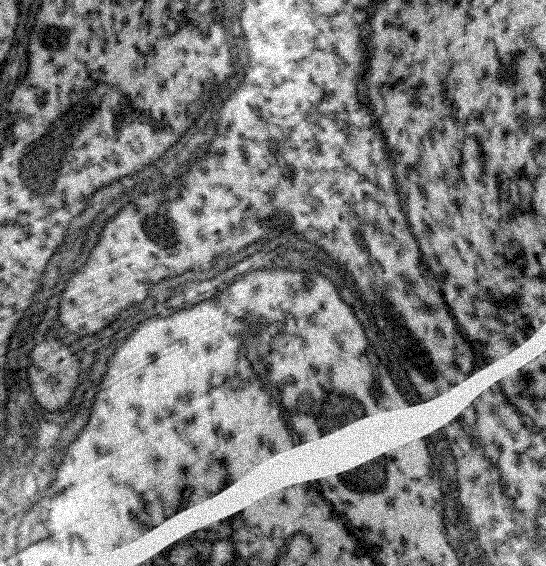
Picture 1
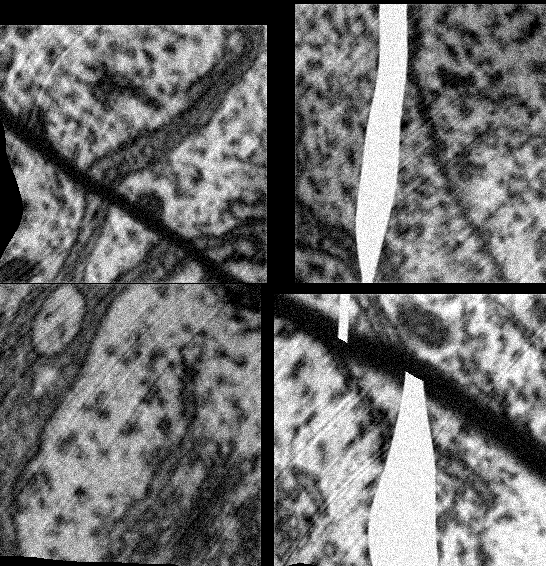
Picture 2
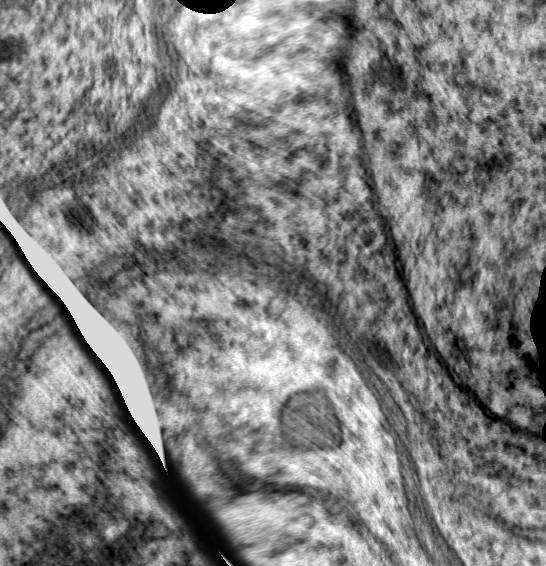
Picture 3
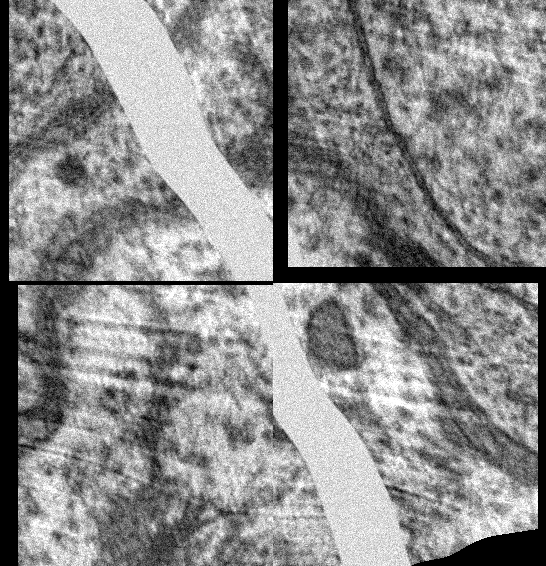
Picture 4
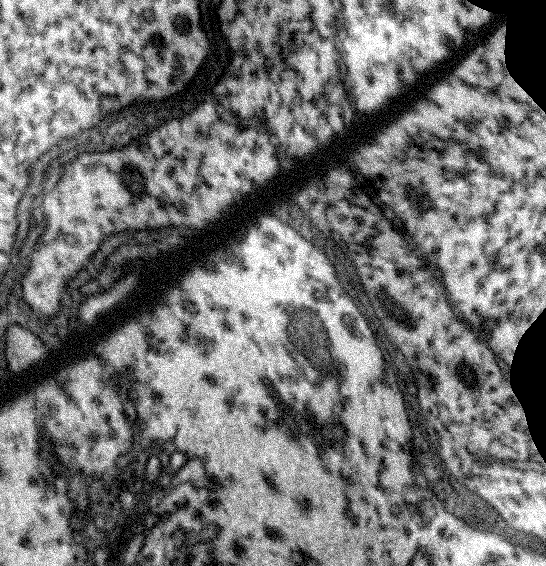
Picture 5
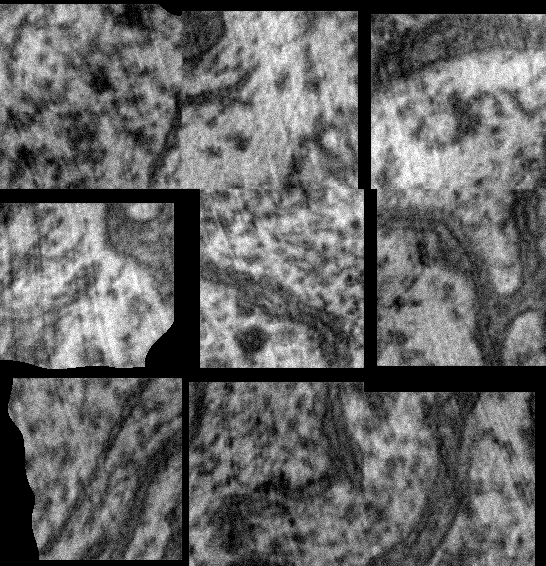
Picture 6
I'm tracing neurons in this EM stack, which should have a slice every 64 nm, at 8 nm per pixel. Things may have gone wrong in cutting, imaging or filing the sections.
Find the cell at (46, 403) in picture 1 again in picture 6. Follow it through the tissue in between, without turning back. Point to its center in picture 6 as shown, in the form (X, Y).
(526, 358)

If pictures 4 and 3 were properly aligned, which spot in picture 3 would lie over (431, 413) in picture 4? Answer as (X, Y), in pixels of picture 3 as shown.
(396, 503)

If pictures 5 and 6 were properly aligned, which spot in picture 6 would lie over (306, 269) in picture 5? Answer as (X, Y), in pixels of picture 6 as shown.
(389, 140)

